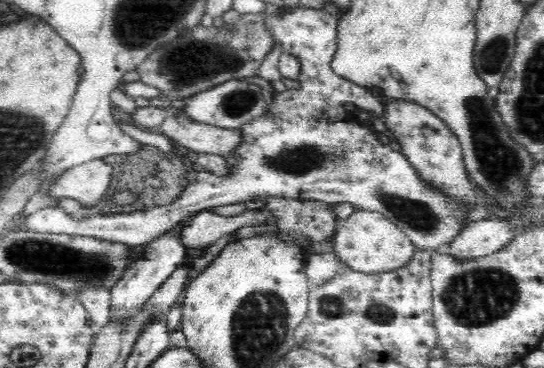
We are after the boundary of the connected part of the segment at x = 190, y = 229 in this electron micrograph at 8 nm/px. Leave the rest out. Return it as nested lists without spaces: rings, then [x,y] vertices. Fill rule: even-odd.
[[[208,210],[201,211],[185,224],[181,230],[181,241],[187,249],[209,248],[221,239],[242,227],[266,225],[267,212],[249,211],[245,215],[223,217]]]

